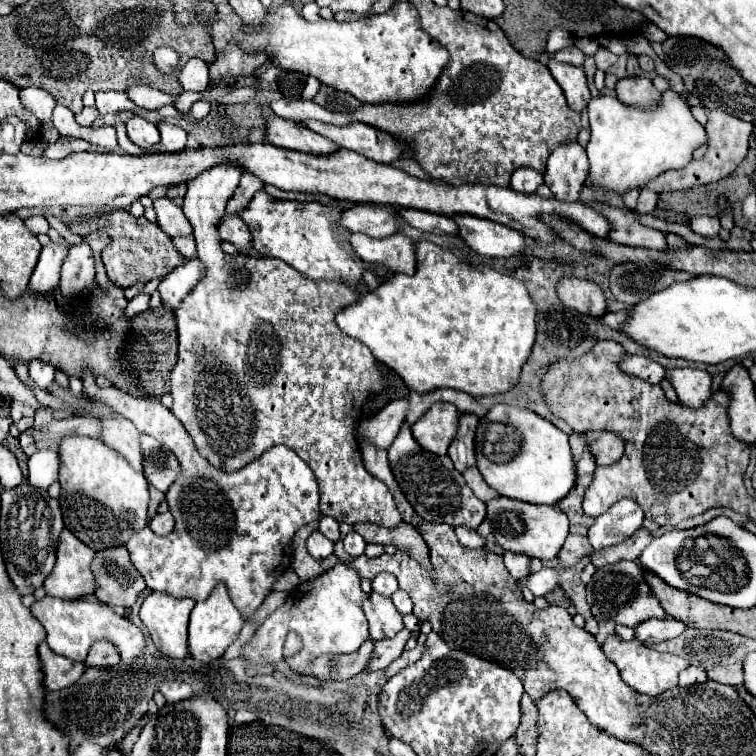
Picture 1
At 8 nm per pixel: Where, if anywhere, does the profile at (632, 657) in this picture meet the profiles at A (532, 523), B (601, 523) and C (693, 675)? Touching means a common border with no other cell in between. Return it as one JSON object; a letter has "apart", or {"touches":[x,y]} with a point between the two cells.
{"A":"apart","B":"apart","C":{"touches":[680,673]}}

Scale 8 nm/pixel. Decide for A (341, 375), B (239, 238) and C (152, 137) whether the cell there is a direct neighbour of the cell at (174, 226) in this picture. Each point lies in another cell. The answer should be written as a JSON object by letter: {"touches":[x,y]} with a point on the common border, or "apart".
{"A":{"touches":[188,220]},"B":"apart","C":"apart"}

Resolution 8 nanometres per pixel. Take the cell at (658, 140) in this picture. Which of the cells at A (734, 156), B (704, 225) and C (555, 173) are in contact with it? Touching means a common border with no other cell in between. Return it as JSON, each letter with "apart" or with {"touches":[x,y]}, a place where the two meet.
{"A":{"touches":[665,171]},"B":"apart","C":{"touches":[588,164]}}

